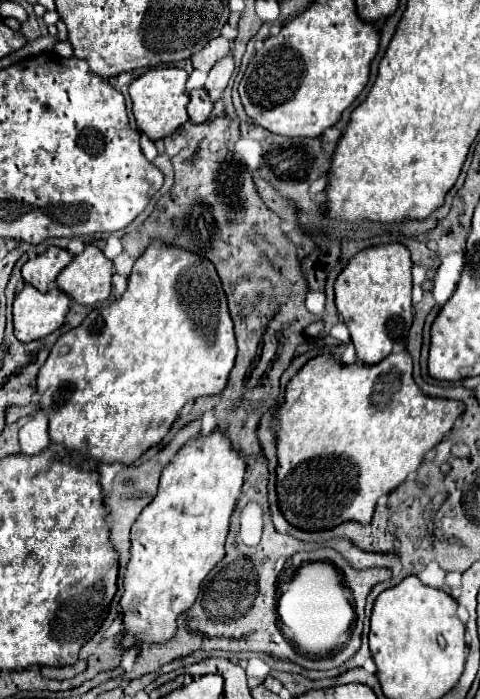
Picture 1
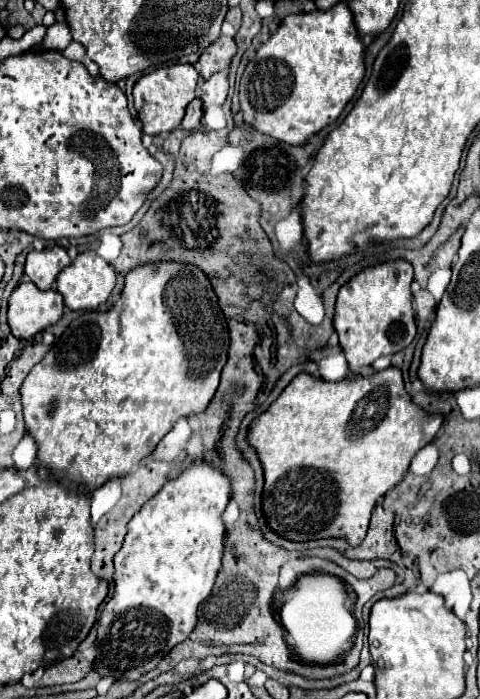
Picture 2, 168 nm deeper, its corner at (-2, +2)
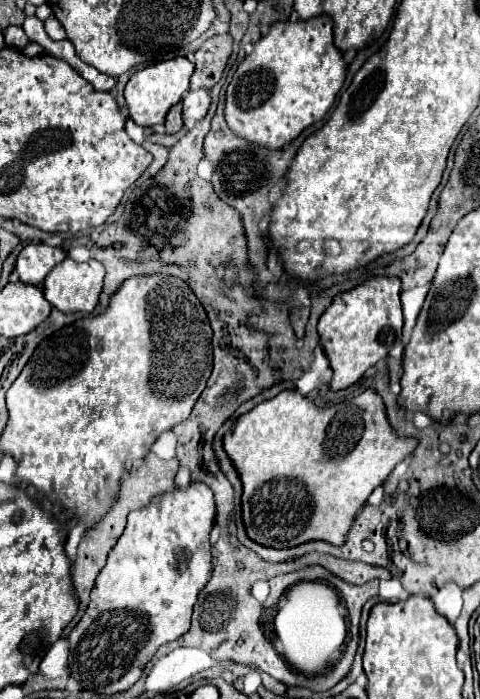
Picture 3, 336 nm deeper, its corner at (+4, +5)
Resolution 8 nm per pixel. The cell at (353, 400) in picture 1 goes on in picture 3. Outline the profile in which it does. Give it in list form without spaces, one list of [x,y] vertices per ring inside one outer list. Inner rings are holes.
[[[283,390],[275,398],[265,400],[251,412],[243,414],[233,430],[223,436],[223,450],[231,458],[243,484],[241,514],[245,532],[261,546],[279,550],[311,540],[341,546],[369,494],[385,482],[393,468],[405,460],[415,446],[415,438],[399,438],[393,434],[385,416],[383,400],[373,390],[365,390],[353,400],[327,408],[317,408],[305,396],[293,390]]]

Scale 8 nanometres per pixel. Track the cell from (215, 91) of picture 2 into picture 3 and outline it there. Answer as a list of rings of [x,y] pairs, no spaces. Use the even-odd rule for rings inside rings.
[[[189,90],[185,94],[185,98],[181,100],[185,128],[193,128],[195,122],[205,118],[205,114],[209,110],[209,102],[211,102],[209,90]]]

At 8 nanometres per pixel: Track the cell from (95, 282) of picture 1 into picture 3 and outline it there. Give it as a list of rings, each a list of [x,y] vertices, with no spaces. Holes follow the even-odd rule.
[[[65,258],[65,262],[57,264],[47,274],[45,284],[43,284],[43,294],[51,302],[51,306],[55,306],[57,310],[61,310],[65,314],[93,312],[93,308],[99,302],[101,288],[103,288],[103,276],[105,276],[105,268],[97,260],[89,260],[89,262],[79,264],[79,262],[71,260],[71,258]]]

